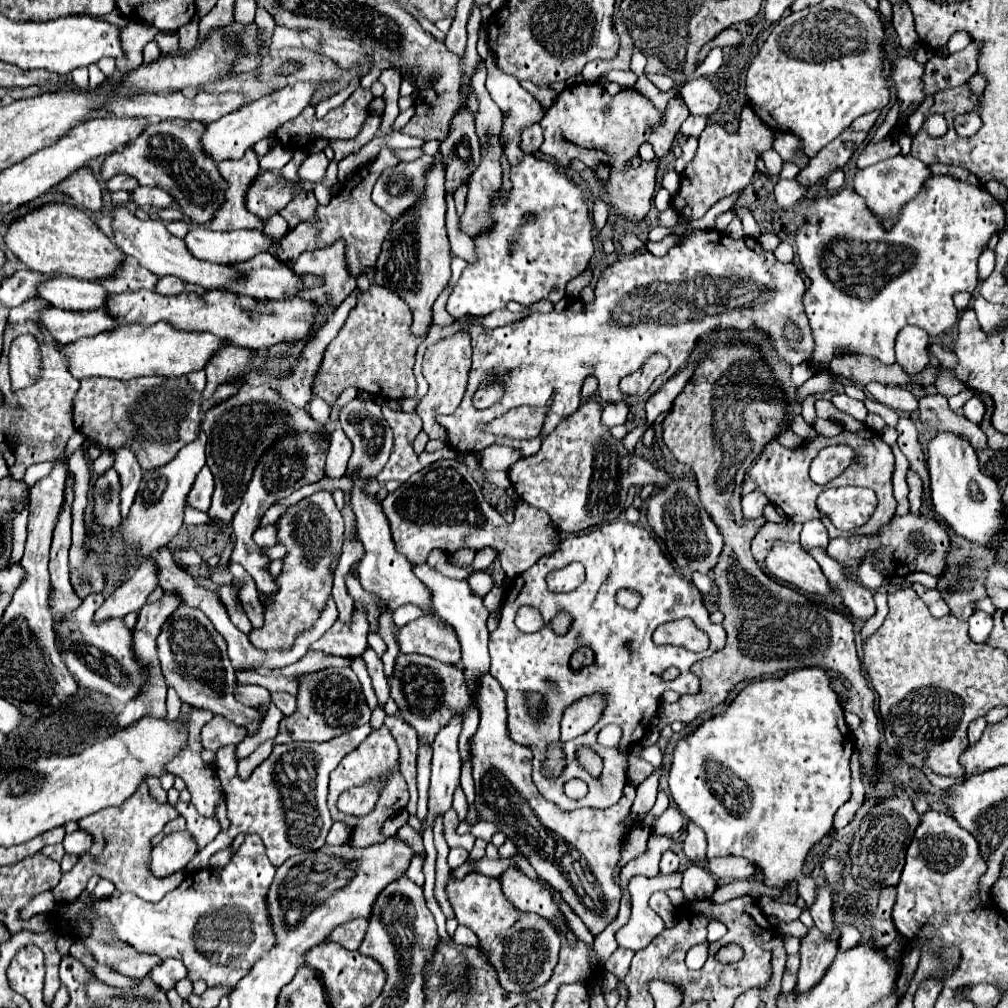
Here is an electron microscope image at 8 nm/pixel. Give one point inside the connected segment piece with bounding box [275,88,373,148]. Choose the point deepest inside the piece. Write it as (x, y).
(346, 122)

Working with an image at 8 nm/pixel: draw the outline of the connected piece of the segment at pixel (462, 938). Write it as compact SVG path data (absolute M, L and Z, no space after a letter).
M459 926L457 928L457 932L455 932L455 936L453 936L453 940L455 940L455 944L461 944L461 946L471 946L471 948L477 948L477 936L473 936L471 932L469 932L469 928L463 928L463 926Z

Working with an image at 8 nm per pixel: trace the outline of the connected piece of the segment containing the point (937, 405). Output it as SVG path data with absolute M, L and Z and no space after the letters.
M931 394L921 398L919 404L919 420L933 424L935 432L955 432L957 436L963 436L965 440L971 442L975 450L985 450L987 448L987 436L979 428L979 424L957 416L949 404L947 398L941 394Z

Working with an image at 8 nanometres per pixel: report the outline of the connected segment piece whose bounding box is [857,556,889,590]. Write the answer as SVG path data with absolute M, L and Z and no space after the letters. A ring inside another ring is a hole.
M867 556L867 560L859 566L859 576L857 578L869 590L875 590L875 588L881 588L881 586L887 586L889 584L889 578L875 570L873 556Z

